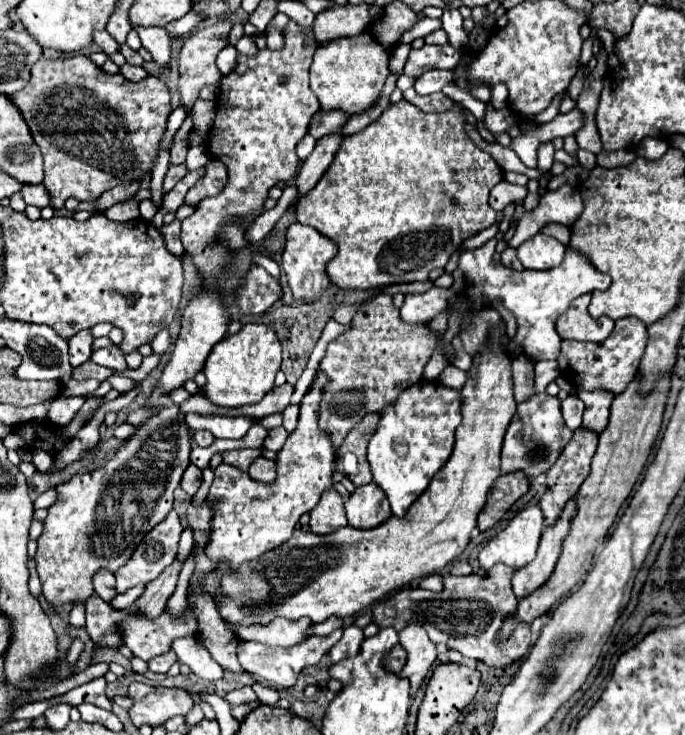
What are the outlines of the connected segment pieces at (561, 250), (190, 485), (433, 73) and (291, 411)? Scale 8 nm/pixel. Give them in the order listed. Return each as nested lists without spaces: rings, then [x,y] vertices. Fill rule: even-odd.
[[[537,233],[517,247],[517,257],[525,269],[553,269],[565,257],[567,247],[557,239]]]
[[[189,465],[183,473],[183,479],[181,479],[181,487],[187,491],[187,495],[195,495],[195,491],[201,487],[201,469],[197,465]]]
[[[431,69],[427,73],[423,73],[419,79],[415,79],[413,89],[419,95],[429,95],[435,91],[441,91],[445,85],[449,85],[453,81],[453,71],[441,71],[441,69]]]
[[[287,405],[283,411],[283,427],[291,433],[297,425],[297,417],[299,417],[299,405]]]

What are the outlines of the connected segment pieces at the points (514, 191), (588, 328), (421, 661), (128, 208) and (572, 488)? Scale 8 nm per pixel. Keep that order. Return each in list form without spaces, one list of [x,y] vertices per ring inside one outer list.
[[[501,181],[499,185],[495,185],[491,189],[491,197],[489,197],[489,205],[493,209],[505,209],[511,201],[521,201],[527,195],[527,187],[519,187],[507,181]]]
[[[581,295],[571,303],[571,309],[563,313],[557,319],[557,333],[561,339],[579,339],[579,341],[605,341],[607,335],[611,335],[615,321],[611,317],[599,317],[593,319],[587,311],[591,301],[591,295]]]
[[[411,623],[399,631],[401,645],[407,649],[407,665],[399,673],[399,677],[407,677],[411,681],[411,697],[415,697],[417,687],[425,679],[429,667],[437,659],[437,647],[427,637],[427,631],[419,623]]]
[[[127,199],[115,207],[111,207],[109,211],[103,211],[101,213],[103,217],[111,219],[111,221],[119,221],[119,223],[127,223],[127,221],[133,221],[139,217],[139,201],[135,199]]]
[[[579,427],[573,433],[573,439],[563,447],[563,453],[557,457],[555,465],[549,469],[549,475],[547,475],[547,493],[541,497],[541,509],[543,509],[547,525],[551,525],[559,517],[563,505],[579,491],[581,483],[589,475],[589,463],[591,463],[591,459],[595,455],[595,449],[597,449],[597,437],[599,437],[597,433],[591,433],[589,429],[581,429]]]

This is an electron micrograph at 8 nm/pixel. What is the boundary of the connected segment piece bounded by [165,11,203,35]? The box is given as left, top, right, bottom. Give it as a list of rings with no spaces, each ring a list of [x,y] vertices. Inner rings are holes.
[[[191,11],[191,13],[187,13],[185,17],[171,21],[171,25],[167,25],[165,31],[167,31],[167,33],[175,33],[175,35],[185,35],[185,33],[189,33],[199,21],[203,21],[203,17],[201,17],[199,13],[195,13],[195,11]]]

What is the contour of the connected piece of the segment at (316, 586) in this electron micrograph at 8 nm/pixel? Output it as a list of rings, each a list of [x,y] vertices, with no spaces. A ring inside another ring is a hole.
[[[497,327],[493,331],[495,335],[493,347],[483,349],[483,355],[475,355],[473,367],[469,369],[469,379],[461,389],[465,397],[463,421],[455,435],[455,449],[447,465],[439,469],[439,473],[431,479],[429,487],[407,509],[407,513],[403,517],[391,515],[387,521],[371,529],[353,529],[345,525],[343,529],[335,529],[335,533],[329,533],[329,535],[317,535],[311,531],[295,529],[293,537],[285,545],[265,553],[257,561],[241,565],[237,573],[223,577],[221,581],[223,599],[217,605],[223,619],[231,623],[243,623],[243,625],[253,625],[253,623],[265,625],[275,617],[287,617],[287,619],[309,617],[313,623],[321,623],[329,615],[337,615],[337,617],[355,615],[359,611],[369,609],[373,603],[381,601],[391,591],[397,591],[419,577],[441,571],[445,565],[453,563],[463,553],[463,549],[469,543],[471,531],[477,527],[477,515],[481,513],[487,501],[487,493],[491,493],[495,481],[501,477],[499,473],[501,443],[503,443],[505,429],[517,409],[517,403],[513,399],[511,361],[499,347],[499,335],[503,331],[505,329]]]

